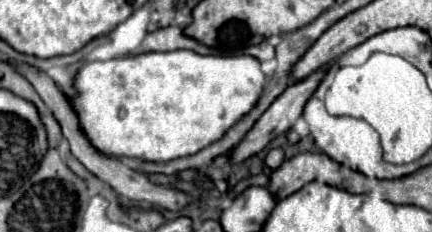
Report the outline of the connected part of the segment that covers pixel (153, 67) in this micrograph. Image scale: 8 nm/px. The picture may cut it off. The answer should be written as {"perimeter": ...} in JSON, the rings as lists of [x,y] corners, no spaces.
{"perimeter":[[[195,51],[143,53],[135,57],[115,57],[91,61],[75,77],[77,97],[69,97],[89,141],[103,153],[115,157],[137,157],[145,161],[171,161],[195,155],[219,141],[243,115],[259,101],[265,85],[261,61],[251,55],[221,57],[199,55]]]}

